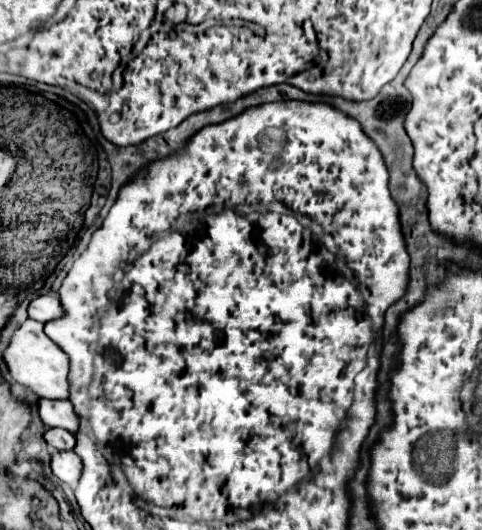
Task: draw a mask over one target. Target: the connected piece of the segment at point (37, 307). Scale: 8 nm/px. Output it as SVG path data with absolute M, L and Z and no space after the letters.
M42 294L28 304L28 316L42 324L52 318L58 318L60 314L62 314L62 306L60 306L58 296L54 294Z

